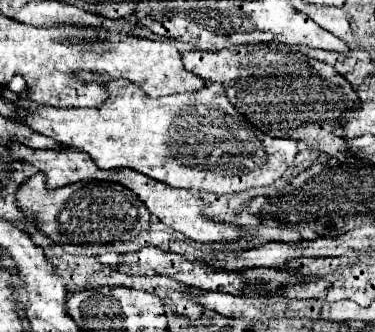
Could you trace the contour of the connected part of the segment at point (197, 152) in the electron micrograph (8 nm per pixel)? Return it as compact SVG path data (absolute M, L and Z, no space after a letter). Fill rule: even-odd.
M128 79L106 81L106 87L108 87L110 97L104 105L96 109L76 109L76 107L58 109L58 107L48 107L48 105L38 105L26 99L26 91L20 93L18 105L30 109L30 115L24 121L34 131L52 137L66 147L86 151L100 169L130 167L170 187L184 187L184 189L192 189L200 193L224 195L224 193L246 191L250 187L272 185L276 179L282 177L282 173L294 163L298 155L298 141L270 137L268 133L248 123L236 111L236 107L228 101L226 89L220 83L210 83L196 93L168 95L160 99L148 97L136 83Z

